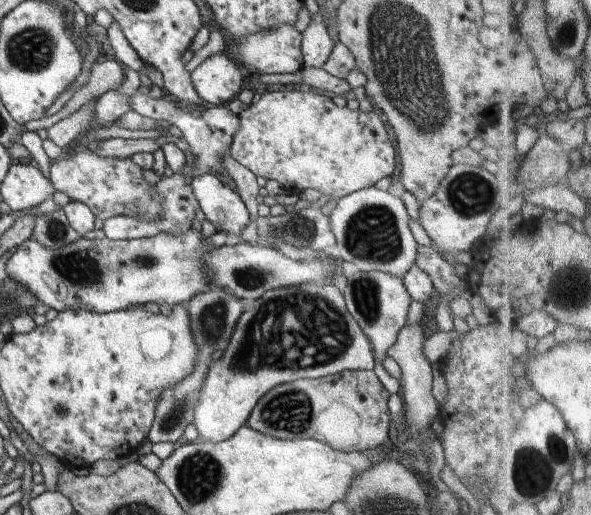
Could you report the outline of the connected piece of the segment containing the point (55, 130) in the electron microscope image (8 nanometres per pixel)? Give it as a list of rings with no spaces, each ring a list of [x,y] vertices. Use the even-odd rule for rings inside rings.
[[[96,100],[88,101],[69,117],[60,120],[47,129],[48,139],[67,152],[69,145],[81,135],[81,131],[89,129],[94,109],[96,108]]]

